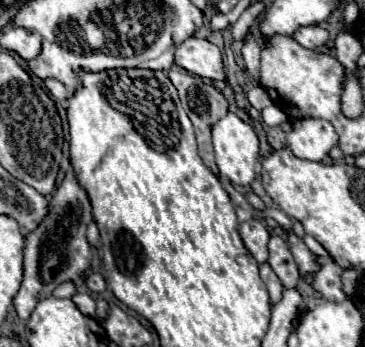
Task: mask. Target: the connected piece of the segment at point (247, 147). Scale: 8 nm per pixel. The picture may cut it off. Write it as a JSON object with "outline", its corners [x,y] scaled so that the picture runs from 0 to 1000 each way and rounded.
{"outline":[[[625,317],[619,334],[581,363],[581,415],[603,501],[625,507],[647,536],[679,536],[701,507],[712,450],[696,369]]]}

